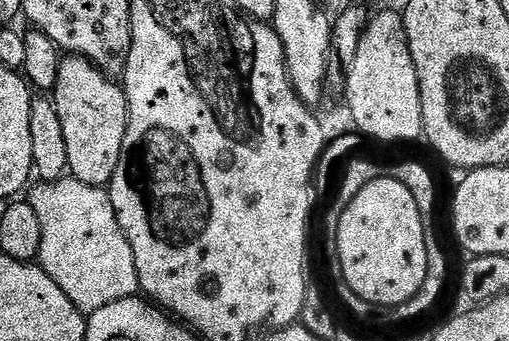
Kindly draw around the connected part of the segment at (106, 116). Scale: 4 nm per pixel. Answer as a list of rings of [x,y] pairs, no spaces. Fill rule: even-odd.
[[[63,55],[60,78],[52,99],[64,126],[64,143],[68,146],[68,172],[71,177],[88,186],[106,188],[116,174],[124,146],[128,122],[126,93],[121,83],[113,84],[111,77],[83,56]]]

